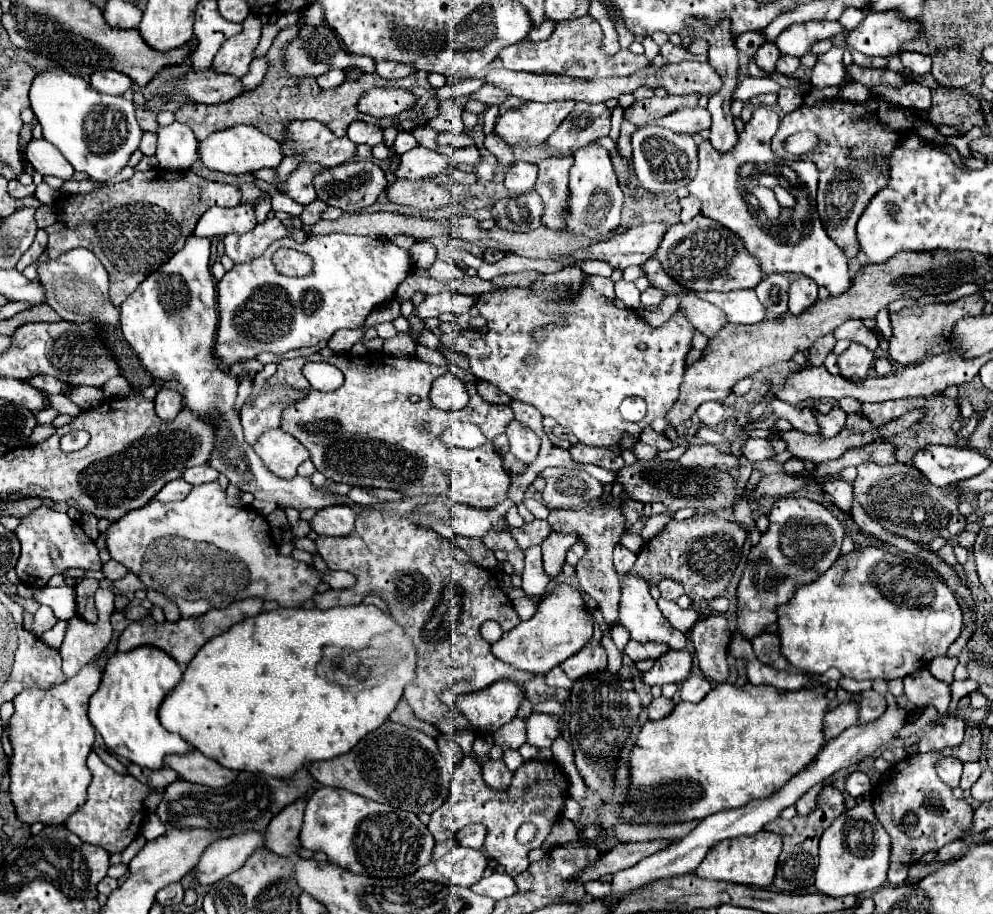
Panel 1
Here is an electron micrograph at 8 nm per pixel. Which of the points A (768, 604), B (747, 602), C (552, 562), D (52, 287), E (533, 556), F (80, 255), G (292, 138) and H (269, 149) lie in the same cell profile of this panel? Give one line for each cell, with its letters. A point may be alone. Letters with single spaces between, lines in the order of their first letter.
A B
C
D F
E
G
H

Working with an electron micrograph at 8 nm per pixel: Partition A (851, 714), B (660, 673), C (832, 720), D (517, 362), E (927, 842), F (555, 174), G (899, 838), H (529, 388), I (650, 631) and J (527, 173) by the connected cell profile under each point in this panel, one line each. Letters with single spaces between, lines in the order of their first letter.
A C
B
D H
E G
F
I
J

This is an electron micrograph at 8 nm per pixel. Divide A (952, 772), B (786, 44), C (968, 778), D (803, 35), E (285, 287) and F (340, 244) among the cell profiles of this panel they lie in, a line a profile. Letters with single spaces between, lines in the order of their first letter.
A
B D
C
E F

